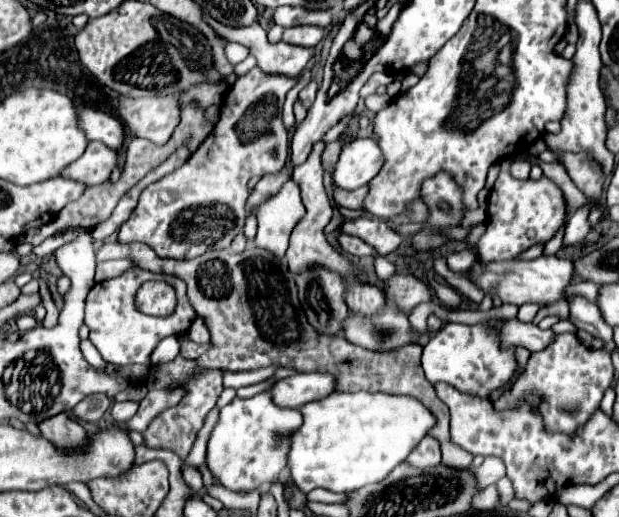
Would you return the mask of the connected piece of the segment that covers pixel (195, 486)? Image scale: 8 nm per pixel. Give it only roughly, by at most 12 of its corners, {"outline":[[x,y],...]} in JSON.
{"outline":[[195,467],[183,469],[183,481],[189,487],[189,497],[199,495],[203,487],[201,473]]}

